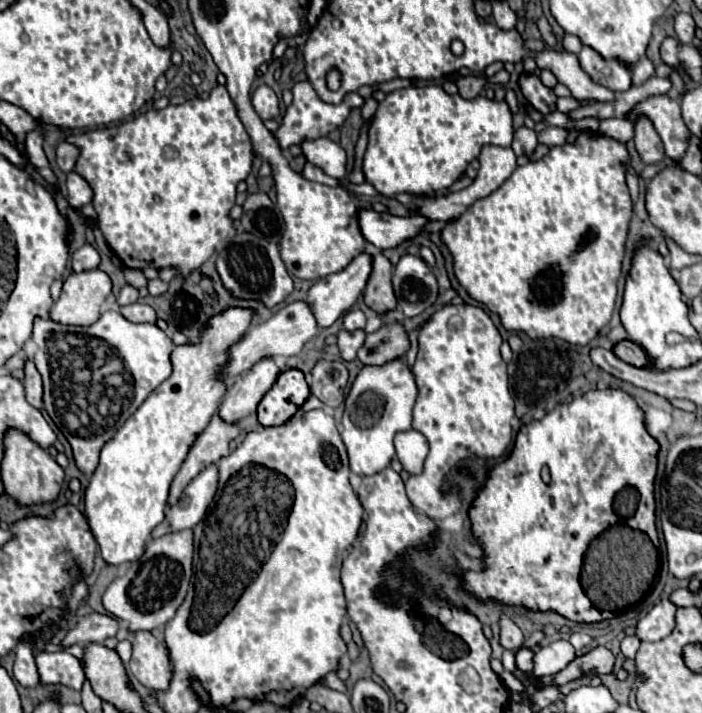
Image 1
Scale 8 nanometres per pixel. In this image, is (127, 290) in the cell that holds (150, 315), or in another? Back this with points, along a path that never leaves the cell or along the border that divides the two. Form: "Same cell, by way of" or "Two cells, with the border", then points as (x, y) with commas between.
Two cells, with the border (117, 307), (131, 305), (135, 302), (139, 302), (142, 300)

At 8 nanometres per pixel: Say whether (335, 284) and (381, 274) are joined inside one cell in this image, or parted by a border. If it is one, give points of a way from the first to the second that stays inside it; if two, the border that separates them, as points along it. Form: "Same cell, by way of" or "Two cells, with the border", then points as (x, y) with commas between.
Two cells, with the border (361, 299), (364, 289), (366, 288), (368, 279), (371, 275), (373, 253)

